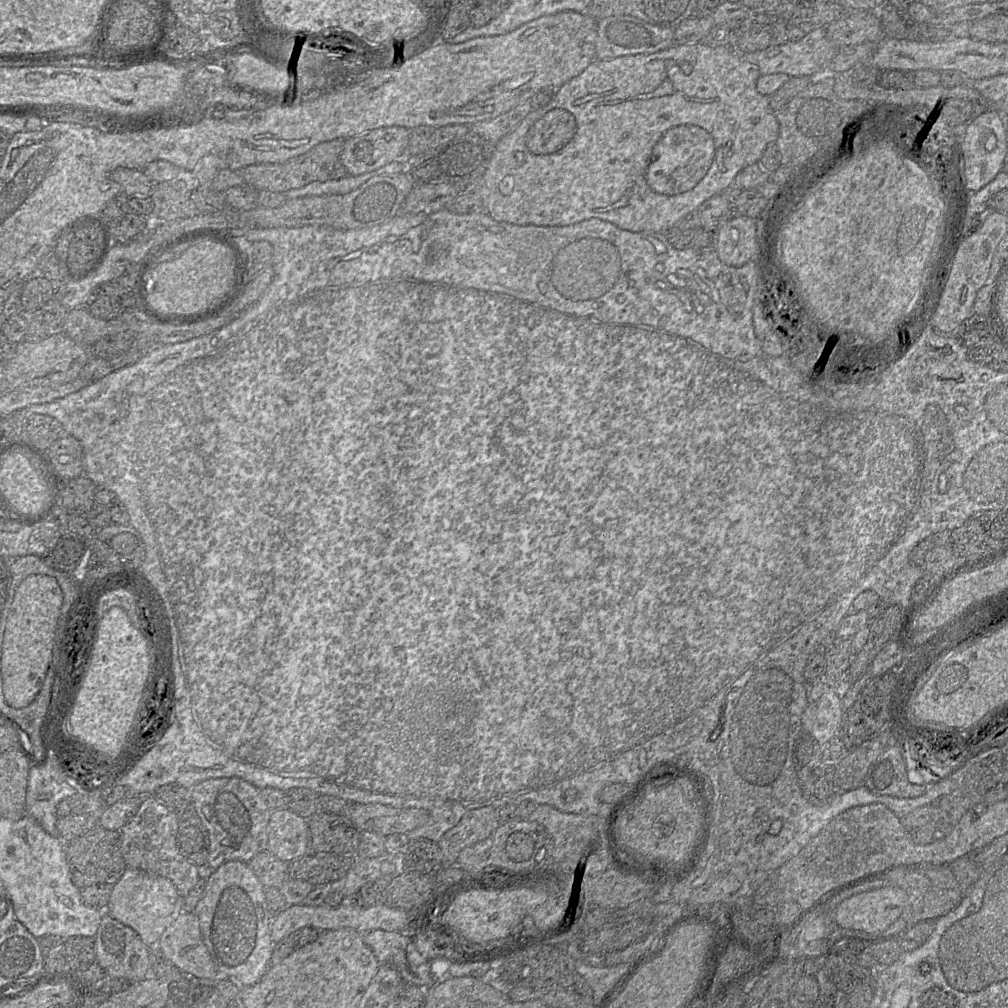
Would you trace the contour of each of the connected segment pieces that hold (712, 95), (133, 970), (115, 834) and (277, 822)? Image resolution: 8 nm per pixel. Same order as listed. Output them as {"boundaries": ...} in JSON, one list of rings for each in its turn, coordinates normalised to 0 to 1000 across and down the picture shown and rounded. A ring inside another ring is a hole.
{"boundaries":[[[[698,42],[669,44],[662,49],[646,54],[615,56],[605,60],[591,59],[576,73],[552,88],[550,96],[545,103],[535,108],[528,109],[506,132],[493,141],[485,163],[480,169],[479,174],[477,174],[477,183],[473,189],[476,190],[479,199],[479,209],[491,218],[505,221],[566,221],[581,215],[594,215],[607,219],[613,224],[628,230],[662,230],[669,226],[679,214],[690,208],[697,200],[725,186],[731,173],[739,166],[752,162],[760,146],[771,140],[773,121],[769,111],[764,106],[764,96],[754,93],[750,86],[754,74],[755,72],[752,66],[740,61],[729,47],[704,46]]],[[[101,905],[98,921],[93,929],[95,954],[104,966],[110,970],[122,970],[135,974],[149,969],[148,939],[129,920]]],[[[99,818],[64,835],[64,849],[70,873],[78,883],[93,877],[113,878],[126,861],[121,849],[120,824],[106,823]]],[[[288,803],[270,805],[265,827],[265,843],[280,854],[288,856],[308,847],[305,813]]]]}

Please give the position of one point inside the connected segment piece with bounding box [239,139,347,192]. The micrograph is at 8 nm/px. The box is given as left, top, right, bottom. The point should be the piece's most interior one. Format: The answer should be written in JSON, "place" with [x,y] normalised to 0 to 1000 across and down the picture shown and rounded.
{"place":[314,163]}

